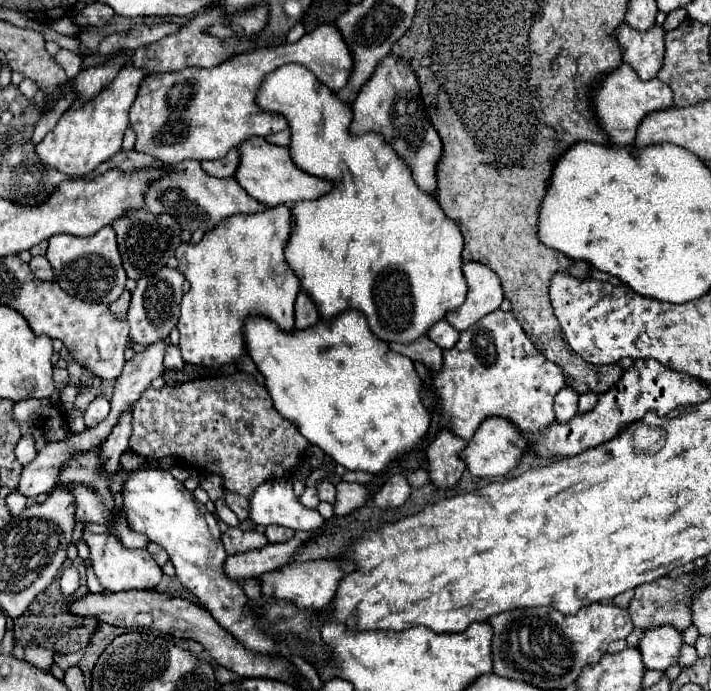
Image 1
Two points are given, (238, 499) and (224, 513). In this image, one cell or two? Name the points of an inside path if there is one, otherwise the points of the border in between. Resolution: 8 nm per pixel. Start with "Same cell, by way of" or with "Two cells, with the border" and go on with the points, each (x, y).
Two cells, with the border (223, 497), (226, 501), (226, 506), (241, 521)

